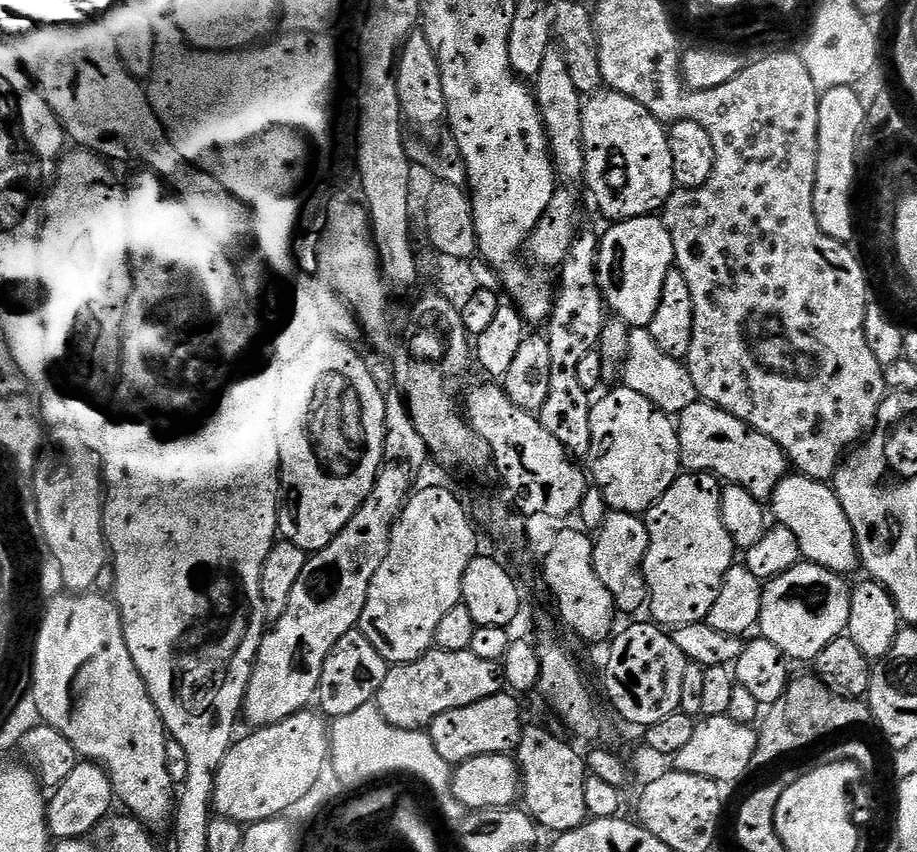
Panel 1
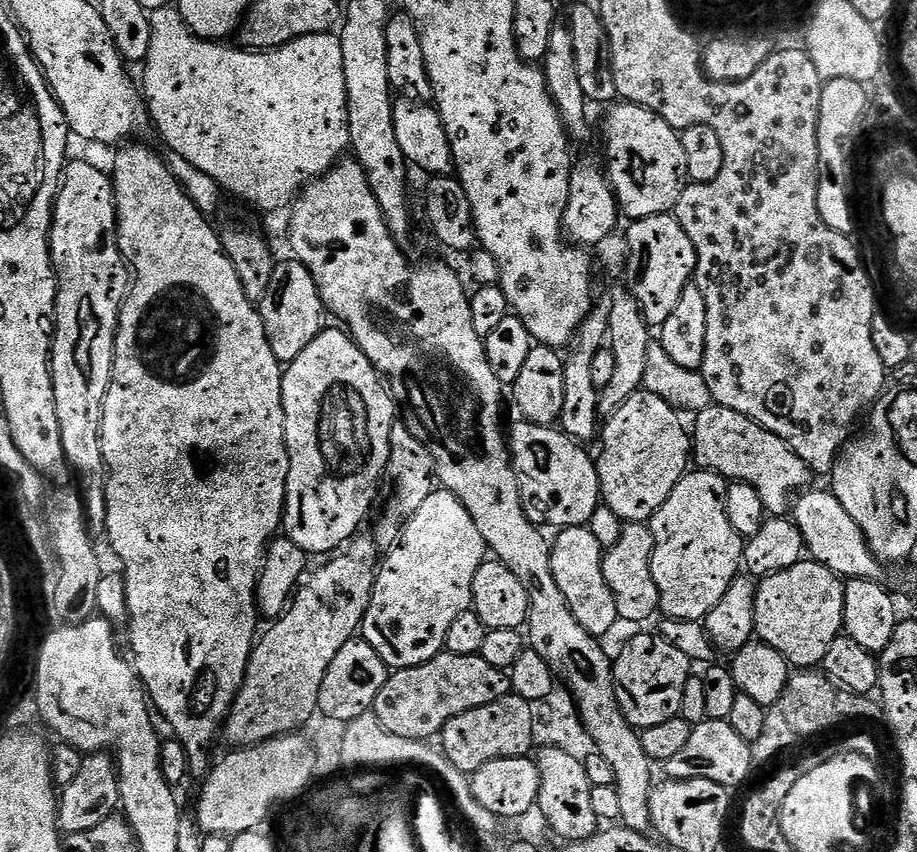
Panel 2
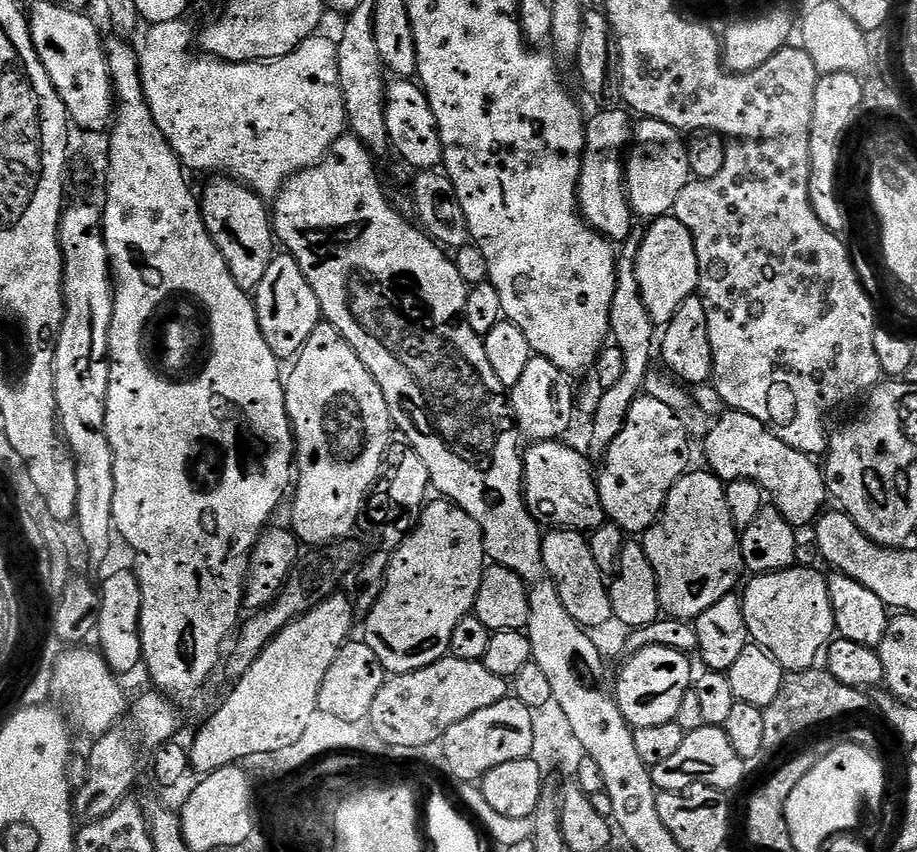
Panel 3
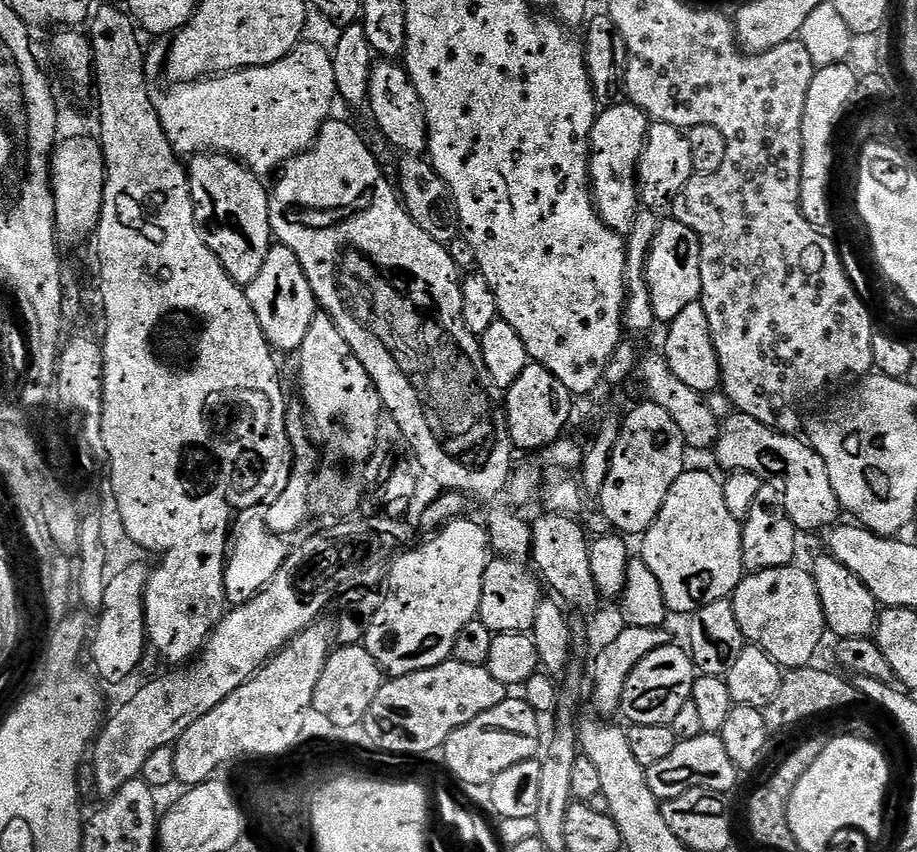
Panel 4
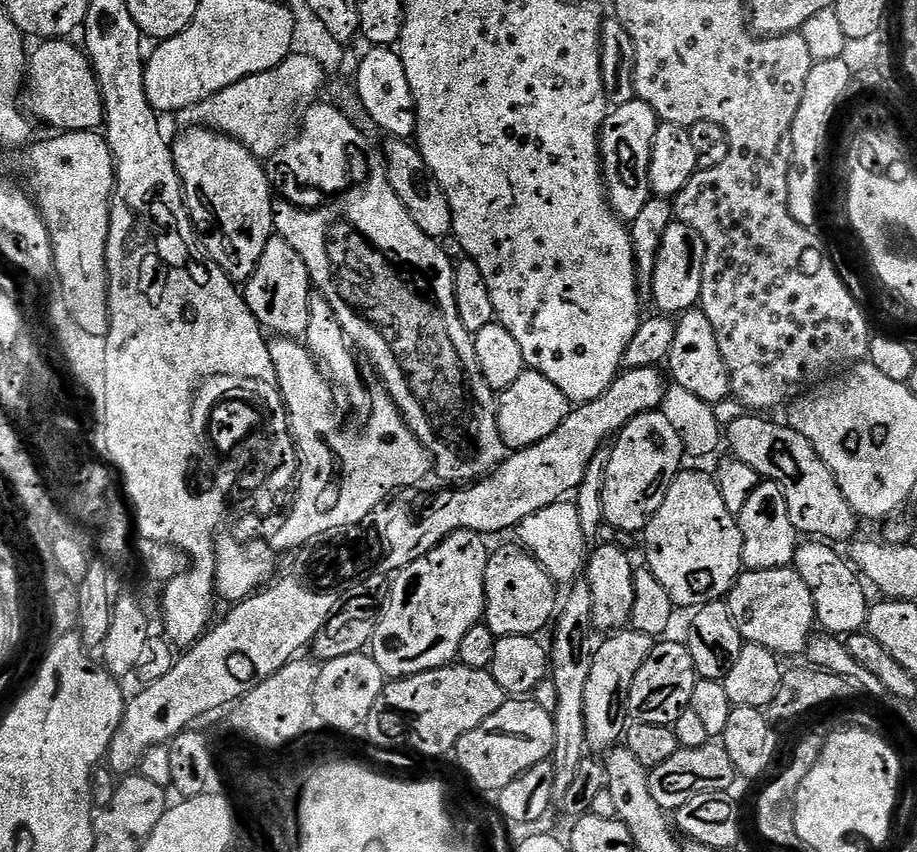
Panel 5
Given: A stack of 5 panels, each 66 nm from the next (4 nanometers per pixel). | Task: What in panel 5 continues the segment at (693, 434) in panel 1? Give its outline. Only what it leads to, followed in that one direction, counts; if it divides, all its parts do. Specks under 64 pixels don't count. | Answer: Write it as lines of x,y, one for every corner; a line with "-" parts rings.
749,414
727,425
726,444
732,447
731,455
753,468
763,479
773,480
782,489
790,510
790,522
794,522
797,533
804,535
805,532
805,537
819,538
824,542
851,541
857,535
858,517
826,462
822,462
814,446
802,438
802,434
795,432
787,423
775,424
768,419
772,418

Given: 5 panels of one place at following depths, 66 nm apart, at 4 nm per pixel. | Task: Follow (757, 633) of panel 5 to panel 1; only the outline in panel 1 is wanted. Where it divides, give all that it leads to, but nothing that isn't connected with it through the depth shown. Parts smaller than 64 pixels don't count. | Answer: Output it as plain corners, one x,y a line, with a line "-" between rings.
801,562
786,570
786,574
778,574
774,579
767,581
762,594
759,635
765,640
774,642
774,646
778,646
778,650
782,650
782,654
788,657
789,661
815,661
816,656
822,654
826,646
830,646
830,642
834,642
848,631
852,593
850,584
844,580
847,579
839,572
831,572
817,564

